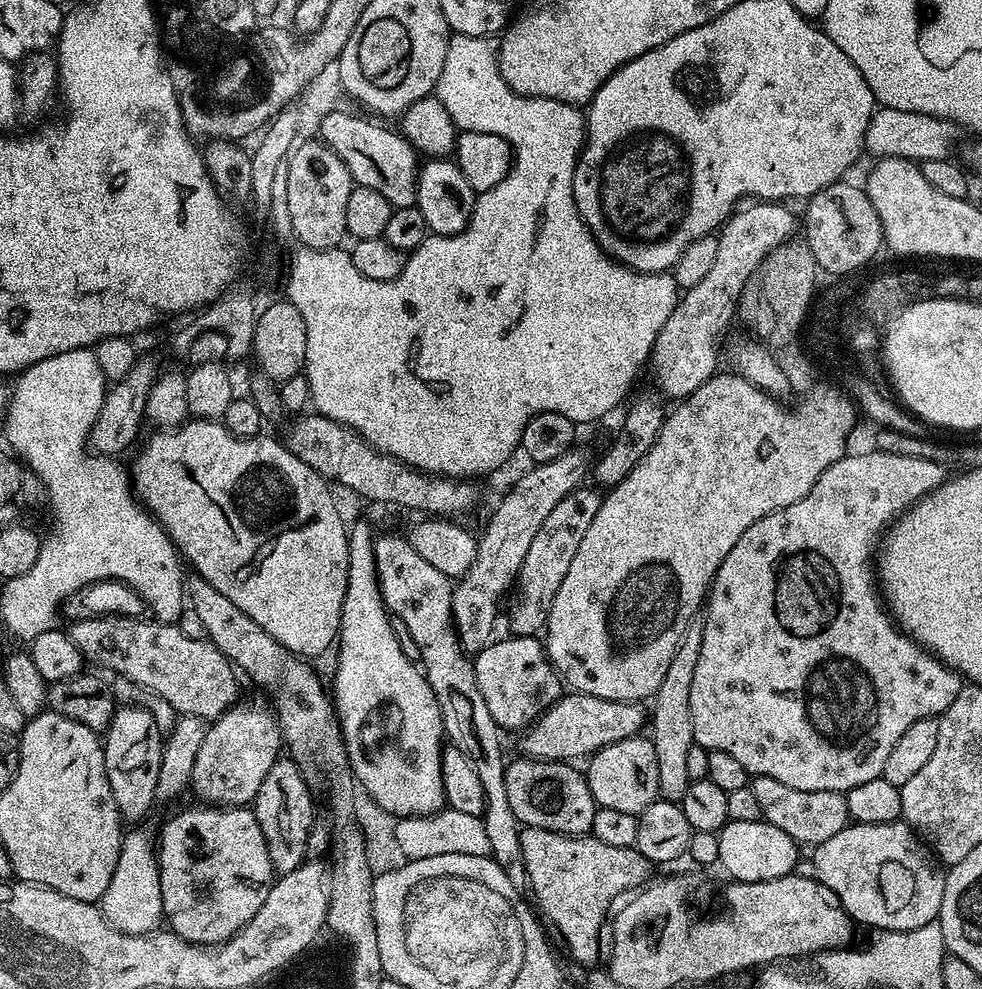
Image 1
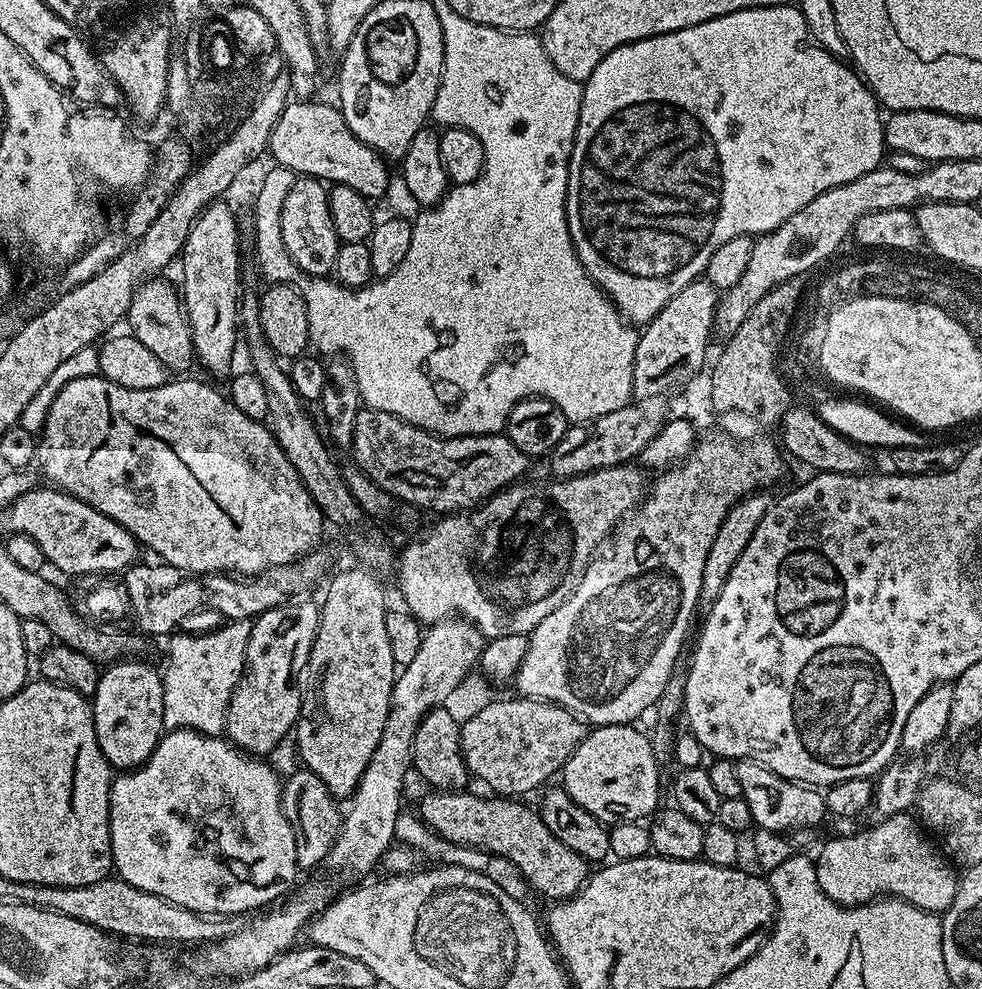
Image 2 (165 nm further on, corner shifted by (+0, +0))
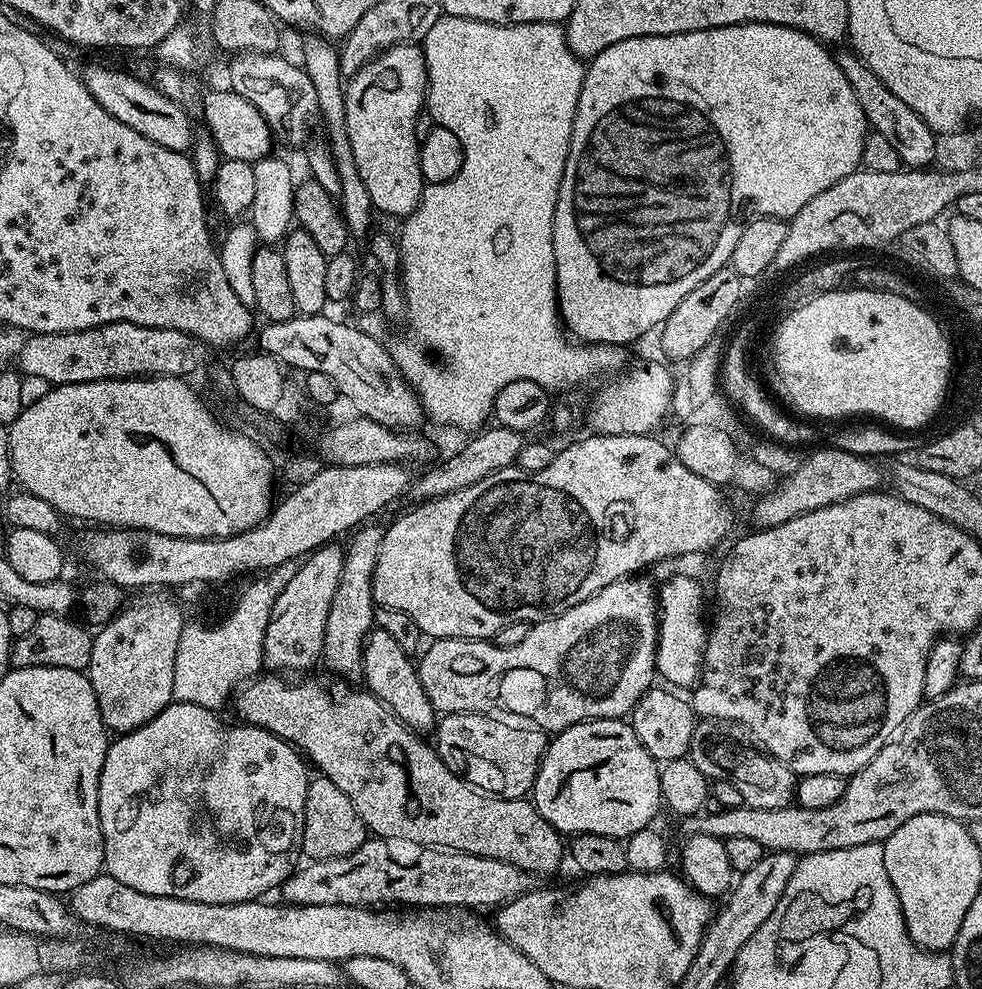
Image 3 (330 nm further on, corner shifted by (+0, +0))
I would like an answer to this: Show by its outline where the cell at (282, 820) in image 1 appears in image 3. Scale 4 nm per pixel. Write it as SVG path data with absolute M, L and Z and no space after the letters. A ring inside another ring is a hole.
M321 775L309 779L302 825L302 852L305 857L308 855L309 861L354 854L354 850L358 850L358 846L362 846L369 836L367 826L362 818L358 818L358 810L354 810L350 798L346 798L346 794L342 794L334 782Z

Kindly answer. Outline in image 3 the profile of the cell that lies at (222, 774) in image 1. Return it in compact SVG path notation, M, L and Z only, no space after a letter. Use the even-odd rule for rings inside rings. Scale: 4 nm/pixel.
M336 542L324 544L315 552L308 553L303 563L297 567L294 578L290 578L290 582L286 582L282 594L278 594L272 607L272 617L264 631L264 664L272 667L269 669L287 670L292 674L300 674L308 670L303 670L303 668L310 667L315 660L317 663L323 657L326 618L330 614L330 602L334 602L334 590L338 590L338 578L342 578L344 548L338 545L339 543Z

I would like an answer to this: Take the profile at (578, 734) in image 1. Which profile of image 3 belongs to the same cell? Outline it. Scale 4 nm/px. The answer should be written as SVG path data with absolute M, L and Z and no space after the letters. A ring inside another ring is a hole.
M479 712L444 714L434 729L434 747L442 763L467 784L492 796L518 800L531 793L549 737L535 726L519 728L516 724L519 723Z

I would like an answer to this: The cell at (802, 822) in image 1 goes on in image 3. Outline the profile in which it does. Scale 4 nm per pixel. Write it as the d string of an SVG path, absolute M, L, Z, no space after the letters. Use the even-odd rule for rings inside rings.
M700 720L690 738L687 759L702 770L709 781L725 780L742 794L745 805L762 810L778 810L789 807L796 794L797 775L782 762L757 750L758 745L739 724L728 720Z

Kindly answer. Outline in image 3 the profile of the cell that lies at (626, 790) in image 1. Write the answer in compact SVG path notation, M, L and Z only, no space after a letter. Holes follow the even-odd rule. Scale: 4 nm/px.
M583 720L549 739L530 799L538 814L561 834L627 838L649 827L656 811L661 811L660 769L646 746L638 742L631 723Z

